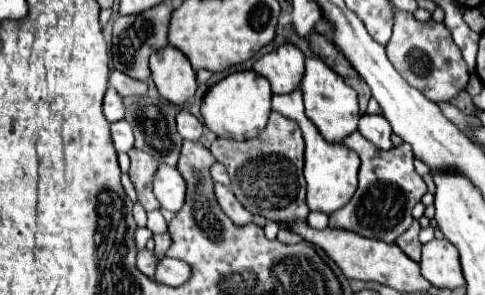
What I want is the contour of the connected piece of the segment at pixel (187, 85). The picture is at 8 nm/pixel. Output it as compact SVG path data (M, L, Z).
M164 47L150 57L150 71L160 97L184 105L196 93L196 75L190 61L178 49Z

